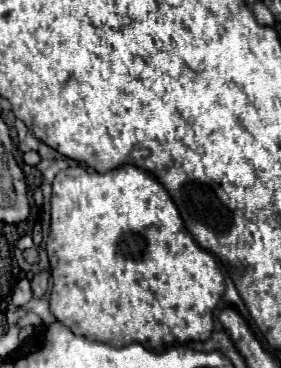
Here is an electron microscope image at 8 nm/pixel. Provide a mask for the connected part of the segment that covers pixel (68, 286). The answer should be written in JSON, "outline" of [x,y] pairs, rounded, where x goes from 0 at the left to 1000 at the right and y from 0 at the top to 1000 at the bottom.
{"outline":[[[292,448],[214,465],[185,497],[185,611],[178,611],[164,682],[171,682],[171,704],[185,726],[185,769],[192,769],[185,796],[178,796],[178,845],[263,910],[356,927],[356,932],[384,932],[399,943],[441,943],[484,927],[484,932],[505,932],[534,954],[584,954],[591,943],[662,938],[676,927],[733,927],[747,916],[754,878],[762,878],[754,867],[762,834],[776,829],[797,796],[797,753],[762,698],[740,682],[712,677],[690,660],[690,649],[669,639],[669,622],[655,617],[655,601],[641,595],[641,579],[626,573],[626,557],[612,552],[584,508],[555,486],[541,486],[541,476],[527,476],[527,465],[498,465],[491,454],[470,454],[470,448],[448,448],[434,459],[370,470],[370,476],[342,465],[327,470]]]}

